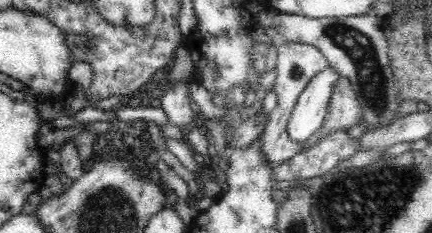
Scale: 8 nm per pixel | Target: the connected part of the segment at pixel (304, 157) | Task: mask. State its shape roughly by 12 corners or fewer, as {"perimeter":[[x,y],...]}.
{"perimeter":[[332,132],[274,167],[271,179],[326,174],[357,153],[358,140]]}

